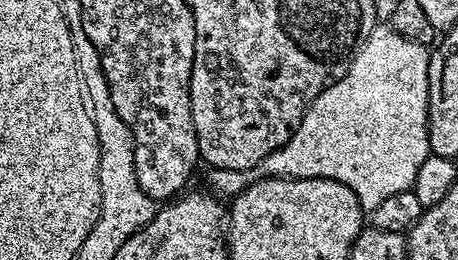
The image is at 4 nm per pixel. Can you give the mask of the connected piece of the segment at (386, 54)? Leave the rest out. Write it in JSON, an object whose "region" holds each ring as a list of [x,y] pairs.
{"region":[[[389,25],[375,26],[374,31],[368,33],[368,41],[364,41],[364,45],[360,45],[360,53],[356,53],[356,57],[352,61],[348,73],[344,77],[340,77],[340,81],[336,81],[331,87],[321,91],[311,101],[310,107],[304,113],[304,117],[297,130],[294,131],[293,137],[276,153],[264,157],[264,161],[256,169],[257,174],[268,179],[331,179],[332,181],[340,181],[344,185],[348,185],[348,189],[352,189],[352,193],[356,193],[362,210],[366,213],[374,211],[376,205],[380,205],[380,201],[392,197],[392,193],[404,193],[411,190],[416,181],[416,173],[420,169],[420,165],[424,165],[424,161],[431,154],[430,142],[428,141],[429,64],[430,51],[423,44],[416,41],[408,41],[408,37],[396,33],[393,27]]]}

